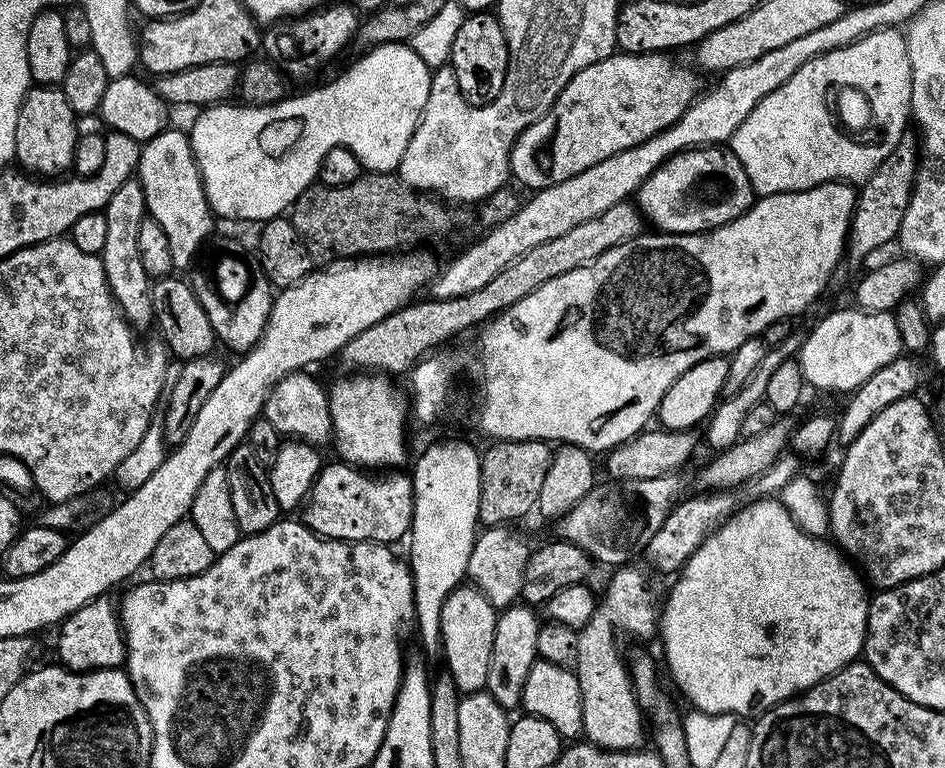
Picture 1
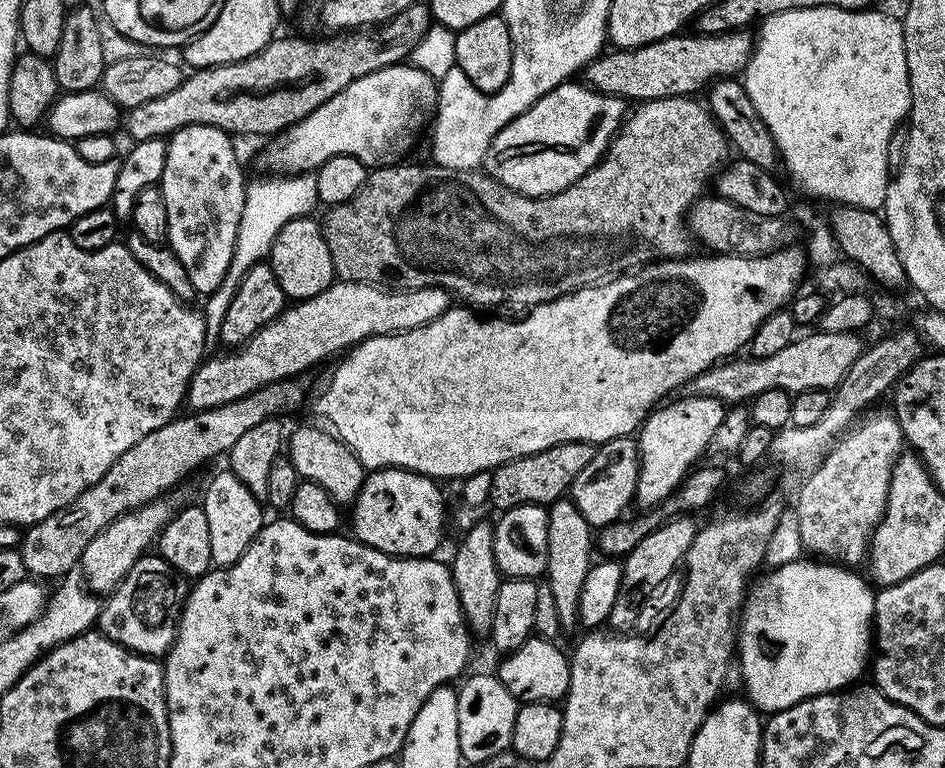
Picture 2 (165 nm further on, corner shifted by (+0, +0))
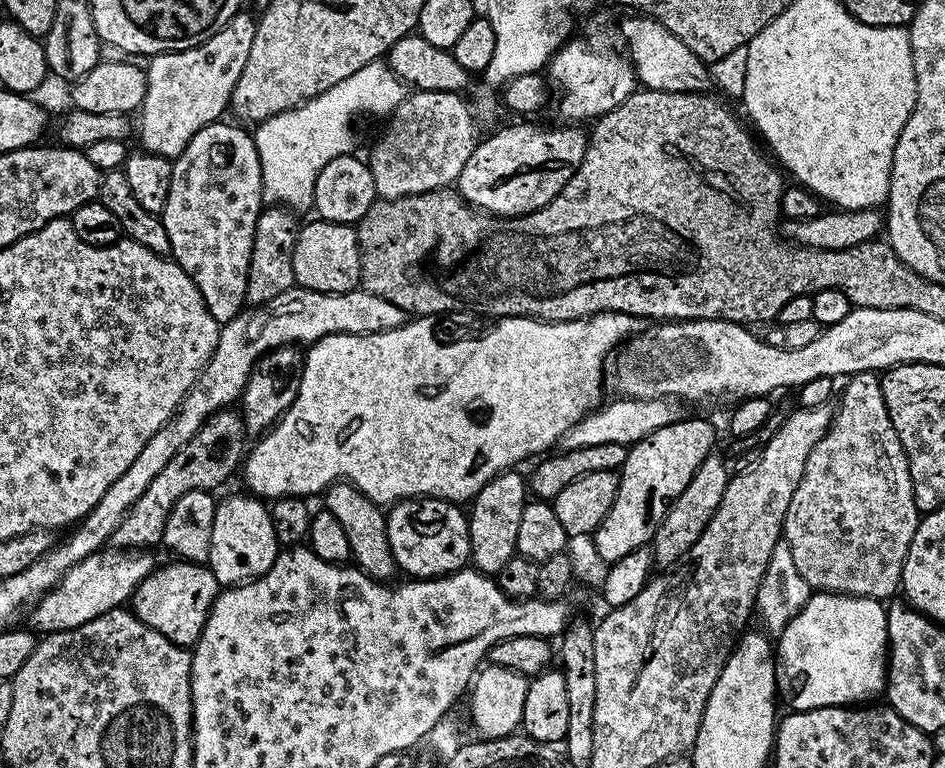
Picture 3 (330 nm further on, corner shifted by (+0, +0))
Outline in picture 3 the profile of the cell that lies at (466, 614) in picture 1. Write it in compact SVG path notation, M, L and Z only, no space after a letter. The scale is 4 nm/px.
M509 470L507 472L499 472L497 476L490 478L490 482L486 482L482 486L482 490L478 490L478 494L472 497L470 501L472 509L469 507L466 512L468 529L470 530L471 567L493 578L500 573L502 566L506 566L506 562L510 562L512 556L517 555L518 525L520 525L522 519L522 510L530 500L530 489L525 477L523 475L520 477L518 473L519 471Z

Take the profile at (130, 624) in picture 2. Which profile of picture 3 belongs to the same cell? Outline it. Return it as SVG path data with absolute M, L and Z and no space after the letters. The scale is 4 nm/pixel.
M172 562L153 567L152 573L134 590L130 611L146 626L158 630L170 642L181 646L195 645L206 626L206 618L216 601L222 585L216 581L207 564Z

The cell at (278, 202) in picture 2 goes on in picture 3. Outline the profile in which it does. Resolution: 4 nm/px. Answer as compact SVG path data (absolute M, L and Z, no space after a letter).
M383 59L354 70L350 78L342 78L338 86L330 86L314 100L307 100L289 112L270 116L255 125L254 139L260 169L264 198L269 205L293 210L312 208L314 182L322 174L322 166L339 156L347 156L352 148L352 123L359 112L387 117L404 101L406 85L392 73Z

